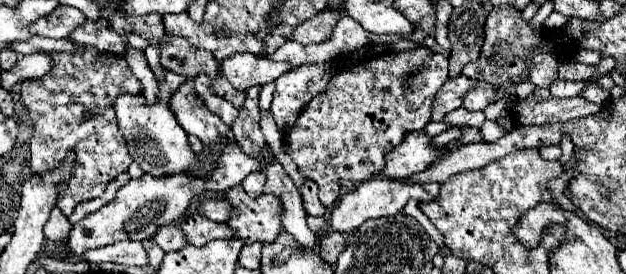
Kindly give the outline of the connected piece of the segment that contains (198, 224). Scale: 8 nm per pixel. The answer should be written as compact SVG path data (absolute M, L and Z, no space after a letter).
M199 213L183 217L179 221L179 227L185 231L187 241L197 247L201 247L213 239L233 239L235 237L235 229L231 229L227 223L209 221L207 217L203 217Z

